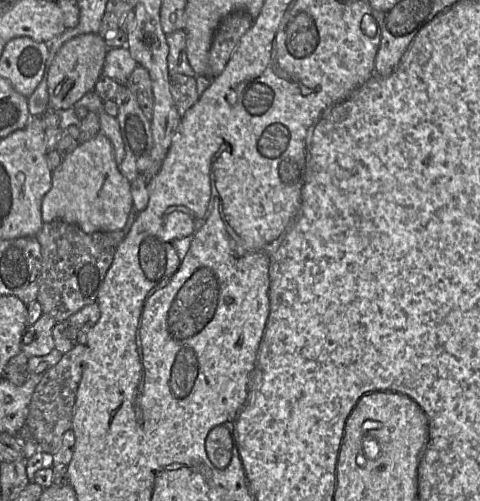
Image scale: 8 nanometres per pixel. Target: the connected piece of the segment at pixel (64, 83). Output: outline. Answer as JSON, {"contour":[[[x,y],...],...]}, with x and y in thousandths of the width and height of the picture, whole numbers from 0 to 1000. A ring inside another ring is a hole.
{"contour":[[[204,66],[163,70],[129,90],[102,138],[98,158],[102,220],[148,216],[181,184],[196,178],[200,162],[213,148],[225,100],[217,74]]]}

